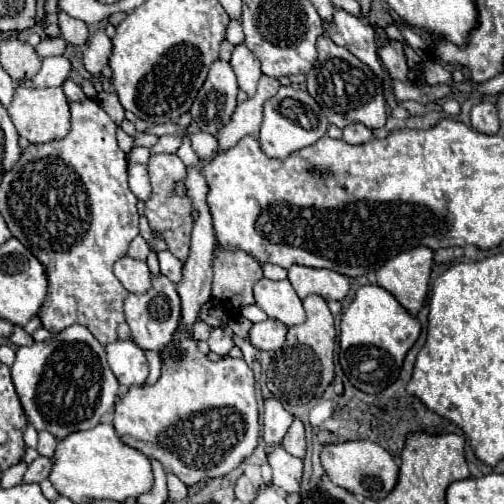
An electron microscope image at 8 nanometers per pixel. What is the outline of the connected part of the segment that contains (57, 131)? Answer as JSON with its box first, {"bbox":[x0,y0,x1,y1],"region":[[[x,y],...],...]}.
{"bbox":[7,85,69,143],"region":[[[17,85],[7,111],[17,133],[31,143],[47,143],[53,139],[61,139],[69,133],[69,105],[63,87],[31,89],[27,85]]]}

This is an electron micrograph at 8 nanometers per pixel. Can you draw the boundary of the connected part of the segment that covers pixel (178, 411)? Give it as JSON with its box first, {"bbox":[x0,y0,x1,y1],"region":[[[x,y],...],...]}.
{"bbox":[113,331,259,487],"region":[[[191,331],[175,335],[173,341],[177,343],[181,357],[161,359],[161,377],[157,383],[129,387],[129,391],[115,403],[113,427],[125,445],[139,449],[149,459],[157,459],[165,473],[175,473],[187,487],[191,487],[203,479],[227,475],[257,447],[259,417],[255,381],[251,367],[243,359],[225,357],[217,363],[207,359],[207,355],[197,349],[197,341],[193,339]]]}

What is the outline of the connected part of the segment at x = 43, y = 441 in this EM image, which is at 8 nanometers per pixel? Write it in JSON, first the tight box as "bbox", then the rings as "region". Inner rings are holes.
{"bbox":[37,431,57,457],"region":[[[39,431],[39,443],[37,443],[37,451],[39,451],[39,455],[45,455],[45,457],[53,455],[55,445],[57,445],[57,439],[55,439],[51,433],[47,433],[47,431]]]}

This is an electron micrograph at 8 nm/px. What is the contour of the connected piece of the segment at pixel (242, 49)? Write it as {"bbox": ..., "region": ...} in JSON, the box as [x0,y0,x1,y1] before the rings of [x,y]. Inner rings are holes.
{"bbox":[231,45,263,97],"region":[[[237,45],[233,51],[233,57],[231,57],[231,67],[237,75],[239,89],[243,89],[249,97],[253,97],[257,81],[263,75],[259,69],[257,57],[245,45]]]}

